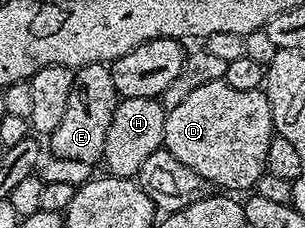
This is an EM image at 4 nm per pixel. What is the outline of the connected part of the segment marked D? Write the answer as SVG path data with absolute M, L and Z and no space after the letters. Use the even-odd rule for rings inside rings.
M212 81L167 111L162 147L200 177L208 177L215 188L226 193L249 192L257 188L259 177L267 174L268 145L275 134L265 90L245 92L224 81Z

